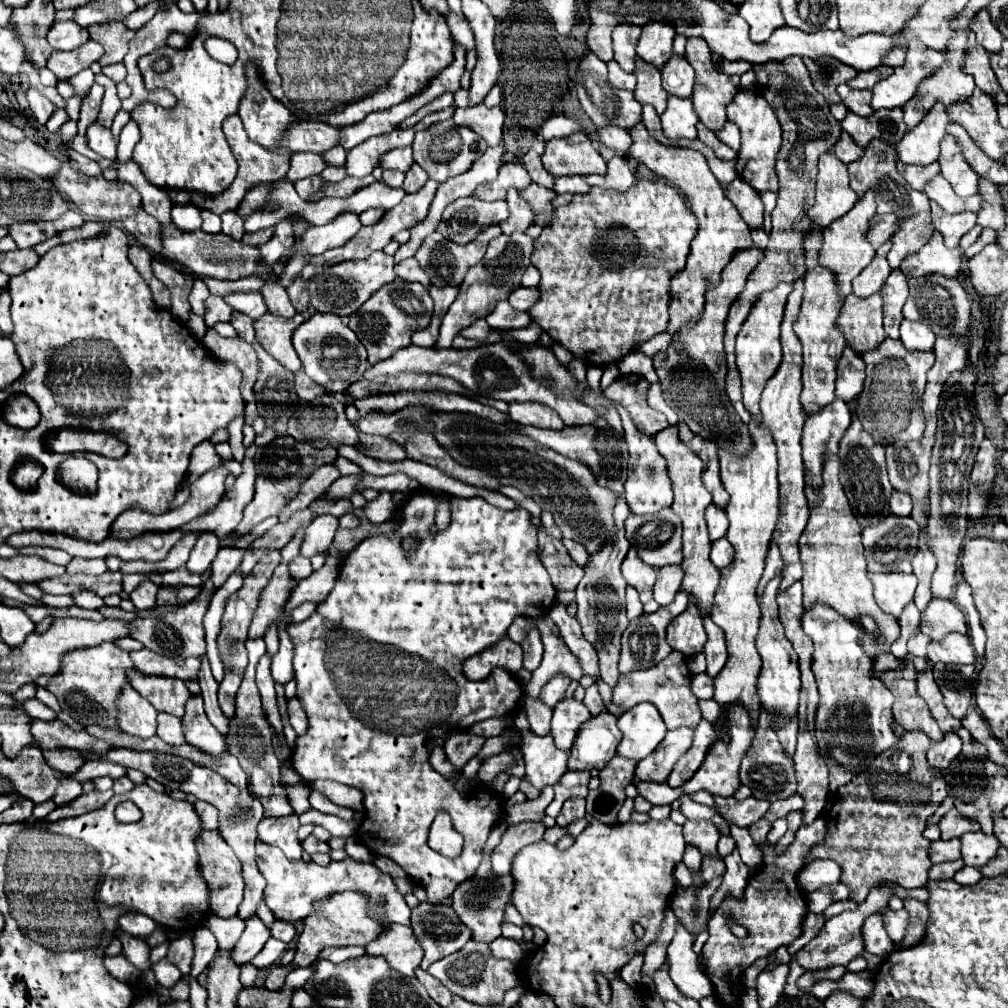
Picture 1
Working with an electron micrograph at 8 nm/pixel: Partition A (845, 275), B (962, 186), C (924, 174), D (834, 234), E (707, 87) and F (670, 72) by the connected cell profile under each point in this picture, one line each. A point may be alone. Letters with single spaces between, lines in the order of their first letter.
A D
B
C
E
F

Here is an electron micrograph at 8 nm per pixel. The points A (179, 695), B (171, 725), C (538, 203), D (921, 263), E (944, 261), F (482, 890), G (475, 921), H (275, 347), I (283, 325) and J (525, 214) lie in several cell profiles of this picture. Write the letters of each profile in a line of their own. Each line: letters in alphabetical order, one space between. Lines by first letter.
A
B
C
D E
F G
H I
J

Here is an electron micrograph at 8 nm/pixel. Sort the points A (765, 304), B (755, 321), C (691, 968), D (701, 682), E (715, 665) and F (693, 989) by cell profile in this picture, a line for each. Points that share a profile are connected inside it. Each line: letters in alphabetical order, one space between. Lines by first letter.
A B
C F
D
E

